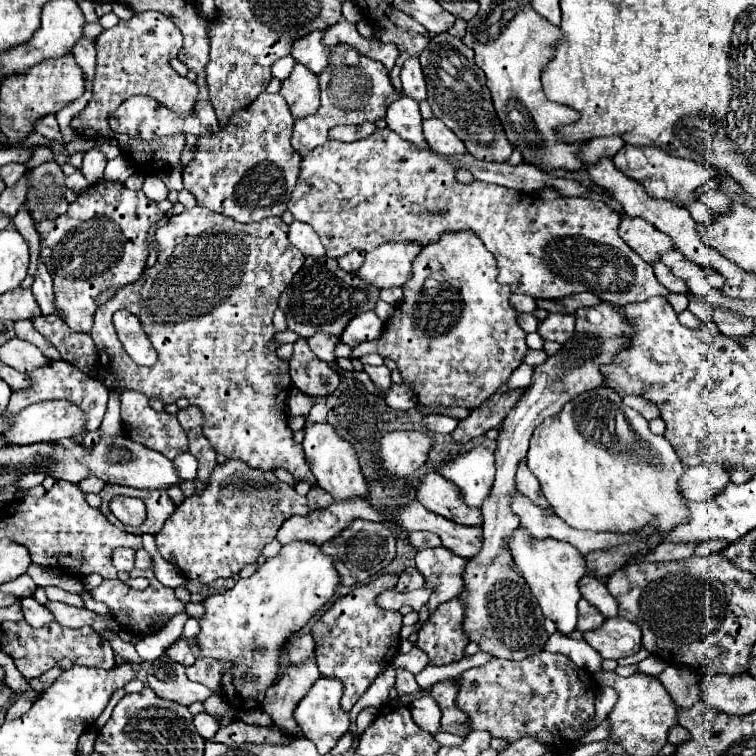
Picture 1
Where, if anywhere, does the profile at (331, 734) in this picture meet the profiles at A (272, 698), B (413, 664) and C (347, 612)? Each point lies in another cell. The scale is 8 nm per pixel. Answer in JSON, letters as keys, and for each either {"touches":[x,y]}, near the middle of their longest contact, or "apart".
{"A":{"touches":[298,703]},"B":"apart","C":{"touches":[342,692]}}

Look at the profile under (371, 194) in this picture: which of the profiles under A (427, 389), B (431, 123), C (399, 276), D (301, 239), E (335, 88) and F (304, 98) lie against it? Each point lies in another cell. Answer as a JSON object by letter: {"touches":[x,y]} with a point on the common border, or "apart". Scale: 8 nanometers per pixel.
{"A":{"touches":[486,249]},"B":{"touches":[438,152]},"C":{"touches":[395,242]},"D":{"touches":[314,231]},"E":{"touches":[315,147]},"F":"apart"}

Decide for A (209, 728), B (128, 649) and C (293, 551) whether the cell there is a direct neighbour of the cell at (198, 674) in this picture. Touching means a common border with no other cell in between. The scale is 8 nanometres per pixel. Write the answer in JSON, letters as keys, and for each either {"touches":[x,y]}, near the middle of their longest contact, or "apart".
{"A":"apart","B":"apart","C":{"touches":[220,659]}}

